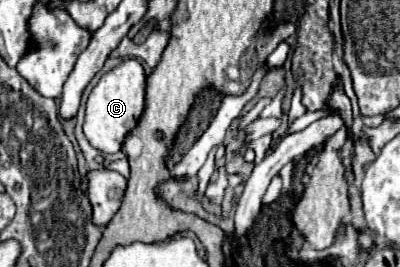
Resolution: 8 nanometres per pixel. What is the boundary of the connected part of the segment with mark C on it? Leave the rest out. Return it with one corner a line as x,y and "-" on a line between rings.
124,59
110,73
102,75
102,79
88,97
86,121
84,121
84,135
94,149
98,149
104,155
120,151
124,137
128,135
128,131
136,127
144,111
144,89
146,89
146,75
136,59

